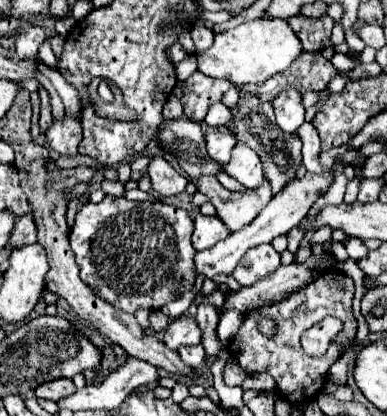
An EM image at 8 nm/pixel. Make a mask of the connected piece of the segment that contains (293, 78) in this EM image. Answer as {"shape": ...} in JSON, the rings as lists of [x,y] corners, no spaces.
{"shape":[[[302,52],[302,56],[298,56],[298,60],[294,60],[294,64],[286,72],[280,72],[278,76],[272,76],[258,86],[248,84],[240,88],[240,92],[250,92],[262,100],[274,100],[278,92],[288,88],[296,88],[302,94],[306,90],[320,92],[336,74],[338,72],[330,64],[330,60],[324,60],[320,52]]]}

